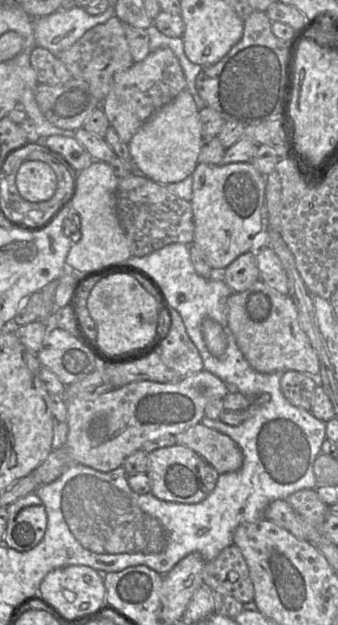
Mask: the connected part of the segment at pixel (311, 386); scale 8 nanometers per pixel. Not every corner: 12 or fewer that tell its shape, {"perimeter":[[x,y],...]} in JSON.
{"perimeter":[[286,371],[280,379],[284,397],[309,412],[317,378]]}

